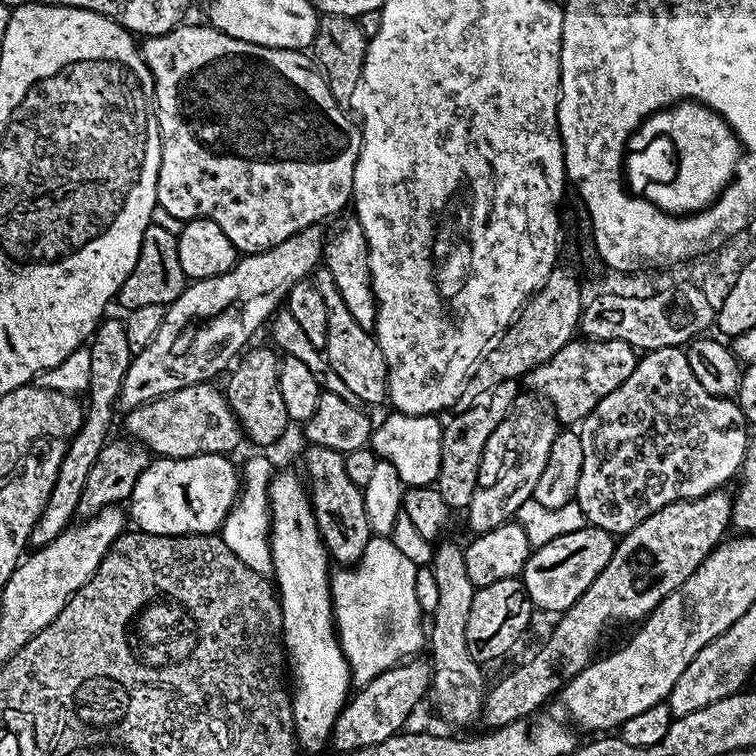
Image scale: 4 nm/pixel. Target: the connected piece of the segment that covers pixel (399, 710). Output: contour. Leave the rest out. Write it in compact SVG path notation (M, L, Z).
M409 658L395 664L390 670L378 674L360 692L351 697L340 711L340 716L332 728L331 747L336 747L344 754L386 742L386 738L397 735L412 716L412 711L420 704L420 699L429 695L432 686L432 666L427 659Z

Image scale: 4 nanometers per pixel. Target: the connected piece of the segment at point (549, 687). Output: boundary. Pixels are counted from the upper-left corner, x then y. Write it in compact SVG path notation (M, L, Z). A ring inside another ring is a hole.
M716 489L714 491L707 492L705 495L699 496L692 500L676 500L674 503L668 503L662 508L662 510L655 511L654 514L648 515L642 523L631 529L631 531L625 533L616 543L616 548L614 554L611 555L610 562L603 567L603 570L598 574L598 578L594 580L587 587L587 590L580 595L575 602L565 611L561 613L561 616L557 619L559 620L556 626L553 628L550 636L547 638L546 642L541 646L540 650L532 657L529 658L525 664L520 664L517 666L513 672L508 672L496 685L489 687L487 689L486 695L484 697L484 704L480 707L480 714L478 717L479 723L484 723L483 727L485 729L491 730L493 728L501 728L507 724L512 724L516 720L528 720L533 714L539 713L540 708L548 699L555 697L559 693L561 688L565 688L566 685L573 680L576 675L578 675L582 669L584 669L588 664L590 664L595 657L595 650L599 646L602 640L602 633L604 633L608 628L620 623L620 622L635 622L641 621L644 617L648 616L649 613L653 611L660 604L662 598L670 595L674 590L678 588L686 579L690 578L690 575L698 568L698 566L708 557L709 553L717 547L719 543L723 541L725 537L725 530L729 529L732 520L732 502L733 495L728 492L727 489Z

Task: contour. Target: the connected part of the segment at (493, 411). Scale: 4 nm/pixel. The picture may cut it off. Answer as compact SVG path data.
M504 380L475 402L461 407L460 413L449 424L443 425L442 434L442 466L438 470L435 488L448 503L449 509L467 509L474 496L478 482L478 466L482 459L487 439L497 429L498 424L507 418L512 411L512 403L522 392L521 385L514 380Z

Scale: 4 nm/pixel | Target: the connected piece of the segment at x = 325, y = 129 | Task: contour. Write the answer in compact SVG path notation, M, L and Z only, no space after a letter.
M181 23L179 28L165 36L150 36L143 41L142 51L152 70L156 83L156 117L160 127L162 158L158 170L156 203L183 222L189 220L213 220L222 226L222 234L230 238L237 253L251 254L265 248L278 246L294 234L319 225L320 220L349 207L354 186L354 166L360 153L360 128L348 117L349 113L338 106L324 73L316 67L316 61L307 51L298 49L276 49L239 41L238 38L223 35L218 29L200 24Z

